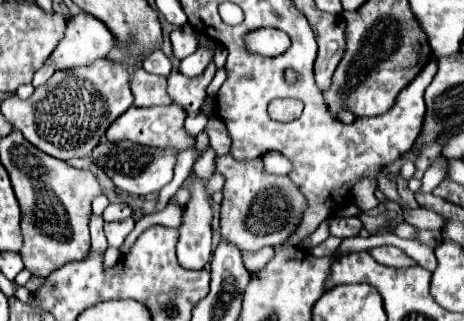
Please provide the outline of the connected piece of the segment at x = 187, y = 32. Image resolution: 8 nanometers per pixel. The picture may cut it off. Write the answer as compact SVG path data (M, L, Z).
M182 26L178 30L174 30L170 34L173 55L182 60L186 56L190 56L192 52L196 52L196 34L192 30L192 26Z

